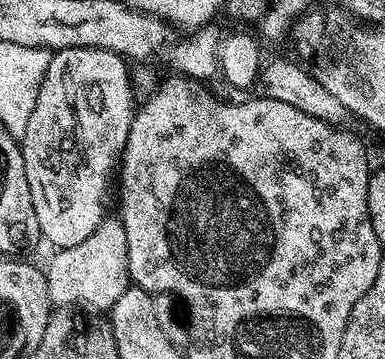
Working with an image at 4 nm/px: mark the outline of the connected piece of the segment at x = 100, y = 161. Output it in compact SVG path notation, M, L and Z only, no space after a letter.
M69 47L67 50L56 50L52 53L51 63L43 77L41 88L37 92L37 104L33 108L33 116L29 116L29 128L25 128L25 136L21 140L21 149L25 160L25 176L29 180L29 192L33 196L33 212L37 212L39 233L44 239L48 238L52 242L52 247L66 248L73 244L81 244L81 240L85 240L85 236L93 236L93 232L102 224L108 213L107 189L111 186L111 173L113 175L116 173L117 163L126 147L133 117L133 105L131 106L133 87L129 66L126 64L128 63L123 55L102 50L99 47Z

